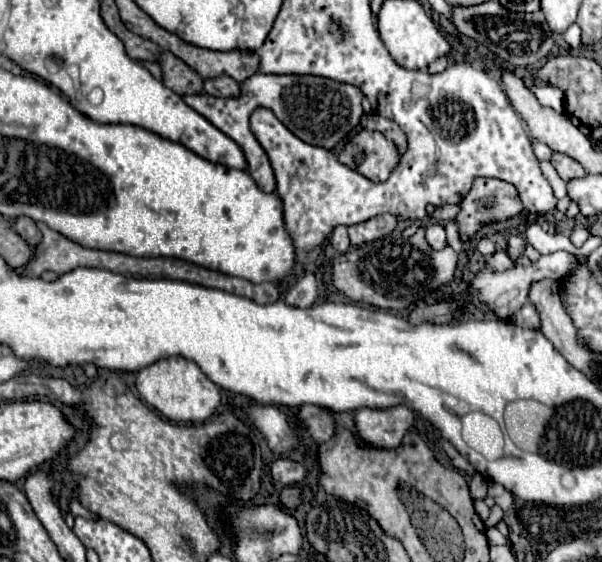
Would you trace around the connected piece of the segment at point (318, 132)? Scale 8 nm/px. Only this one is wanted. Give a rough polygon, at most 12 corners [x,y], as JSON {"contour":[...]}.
{"contour":[[262,74],[234,98],[182,96],[244,152],[274,192],[248,118],[264,106],[300,140],[334,148],[362,116],[356,86]]}

